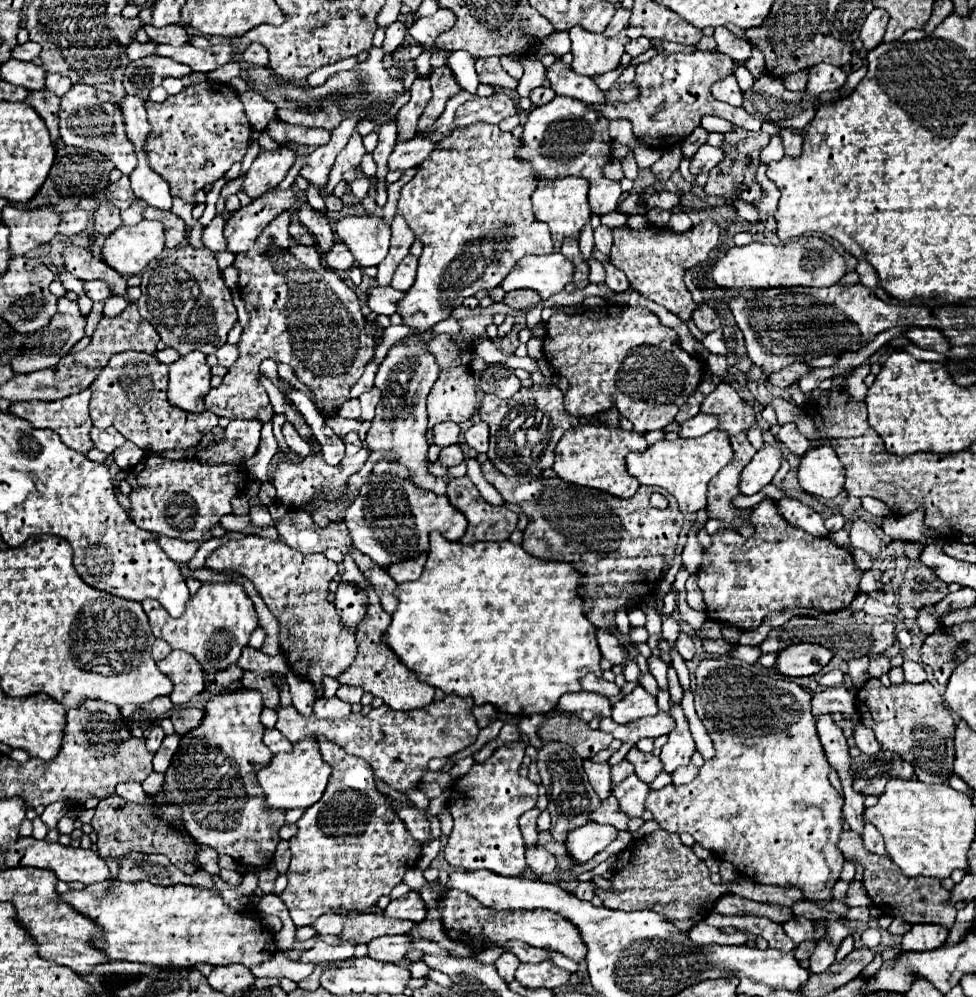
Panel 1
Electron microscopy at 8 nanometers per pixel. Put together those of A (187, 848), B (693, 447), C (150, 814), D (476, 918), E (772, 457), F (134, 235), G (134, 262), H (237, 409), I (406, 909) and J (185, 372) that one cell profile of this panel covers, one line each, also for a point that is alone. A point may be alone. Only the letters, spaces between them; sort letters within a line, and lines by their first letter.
A C
B
D
E
F G
H
I
J

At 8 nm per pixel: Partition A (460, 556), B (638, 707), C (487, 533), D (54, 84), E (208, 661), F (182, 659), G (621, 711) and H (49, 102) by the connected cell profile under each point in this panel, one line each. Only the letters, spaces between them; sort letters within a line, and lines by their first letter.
A
B G
C
D
E
F
H

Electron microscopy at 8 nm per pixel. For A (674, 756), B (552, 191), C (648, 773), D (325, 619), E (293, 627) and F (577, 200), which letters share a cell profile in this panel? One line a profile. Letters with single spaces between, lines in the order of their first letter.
A
B F
C
D E

